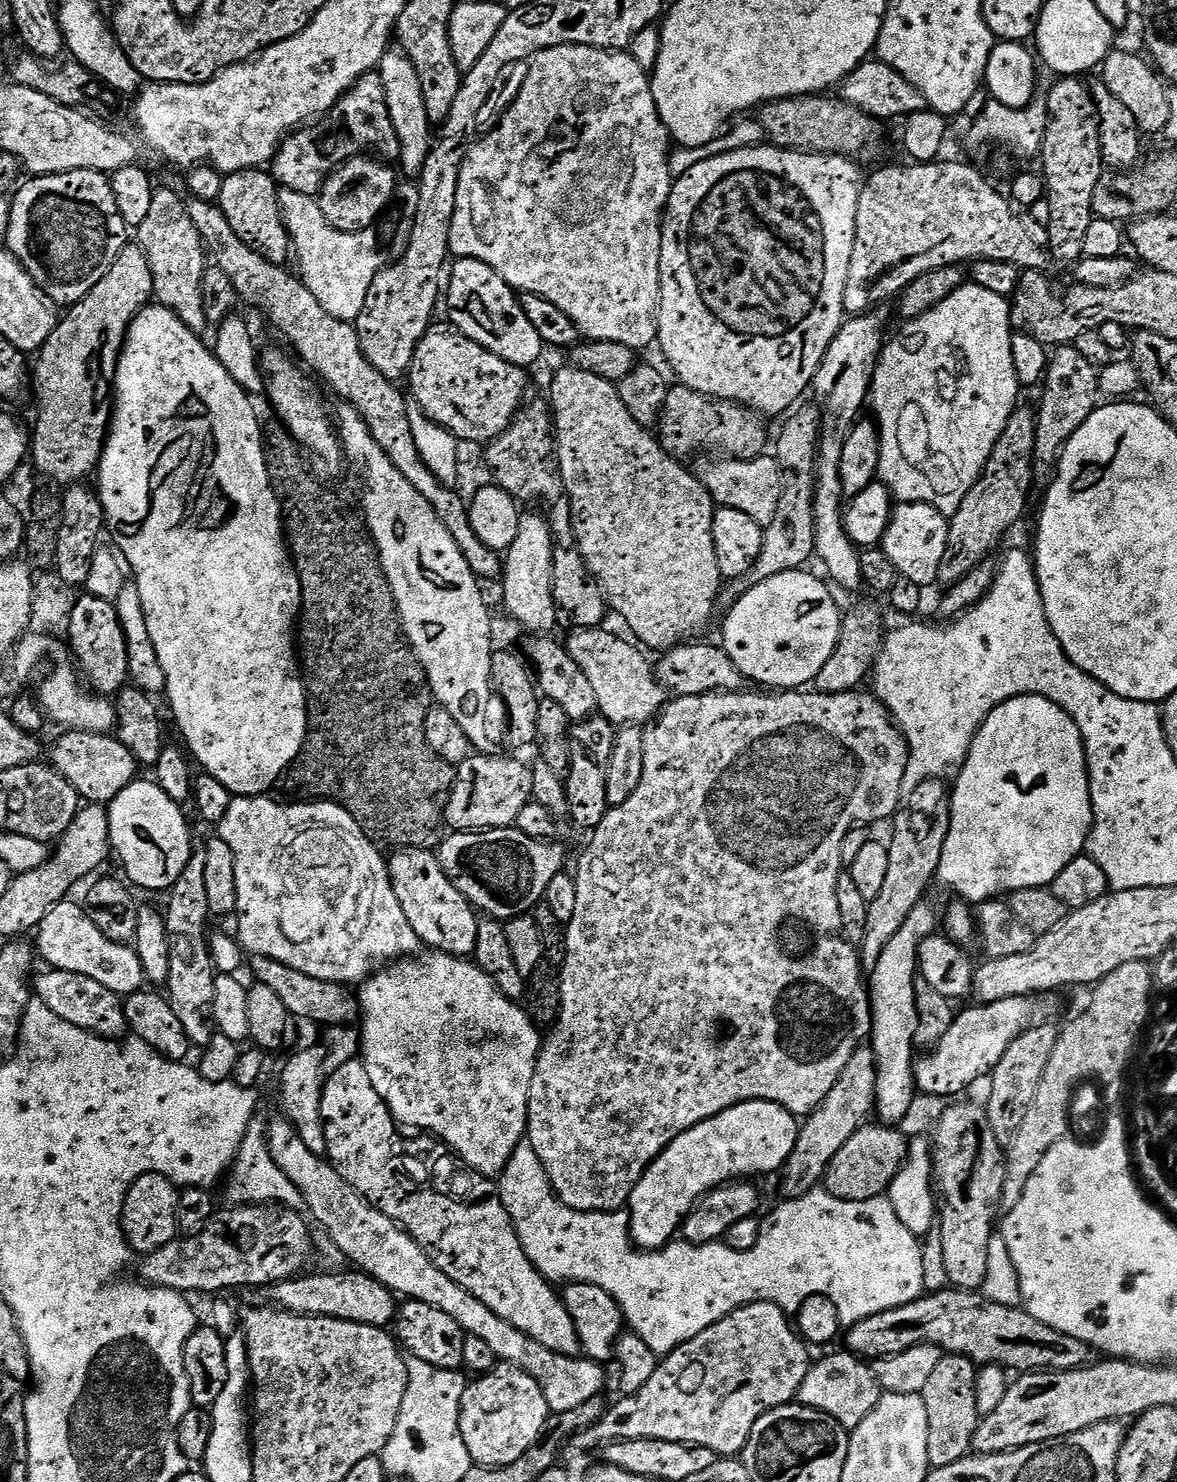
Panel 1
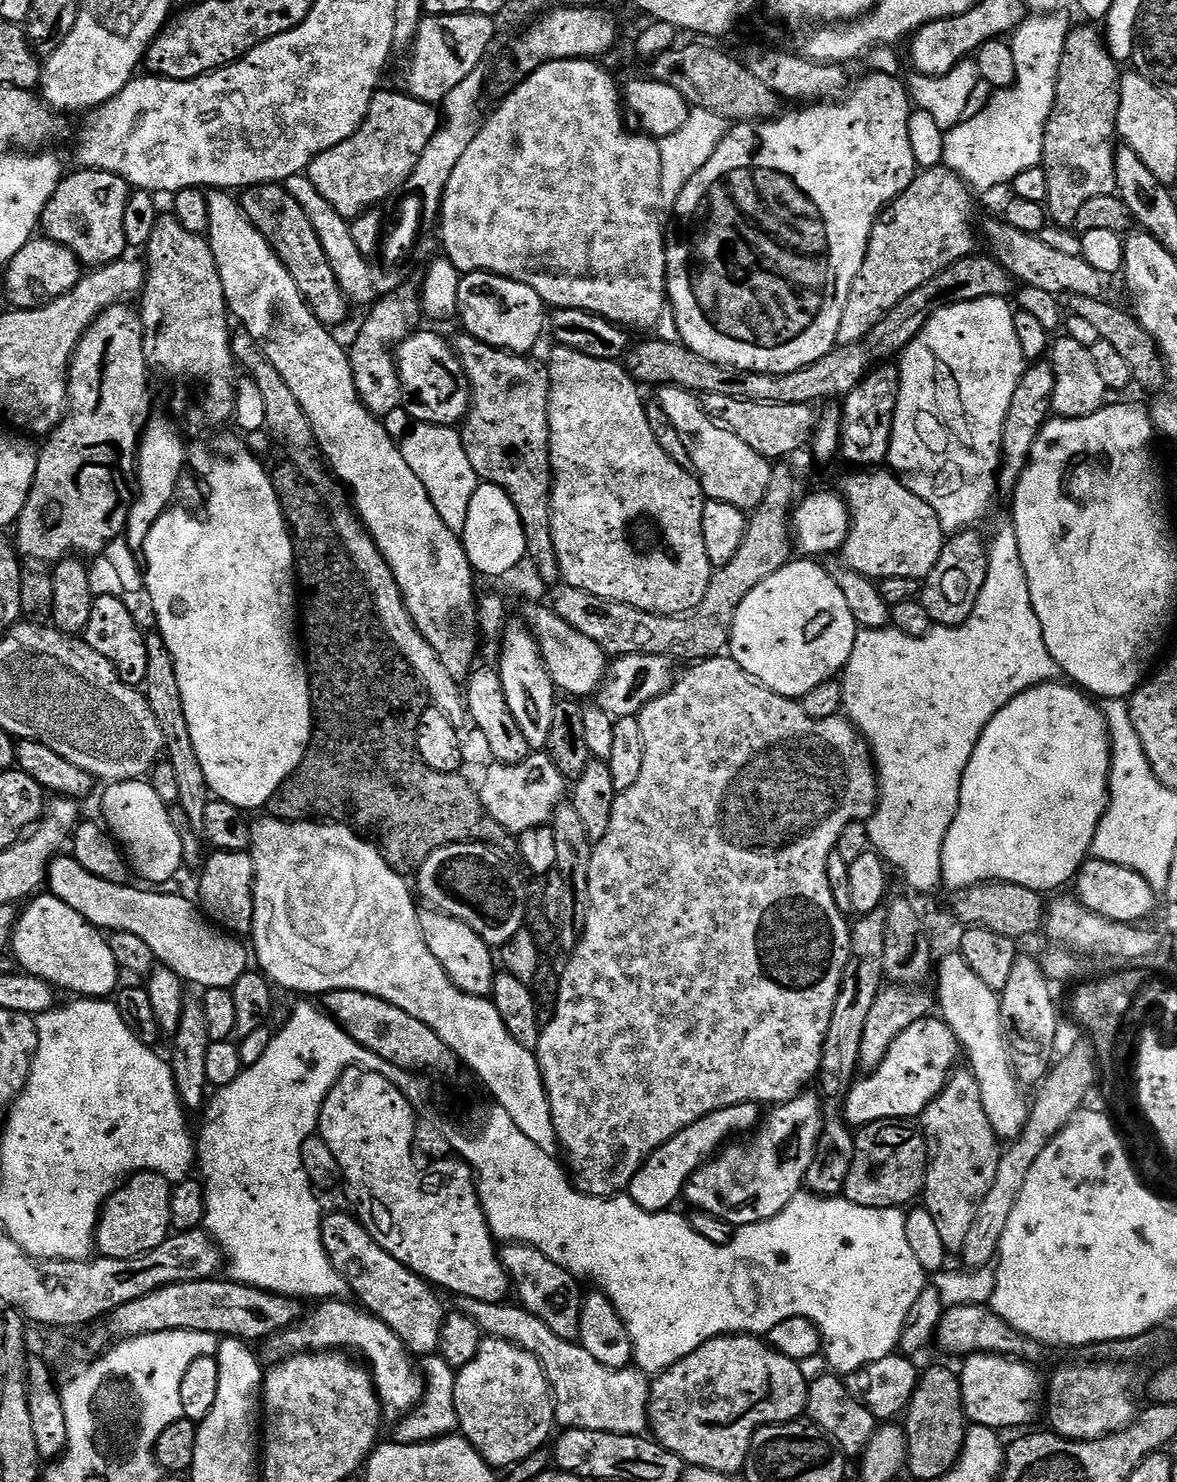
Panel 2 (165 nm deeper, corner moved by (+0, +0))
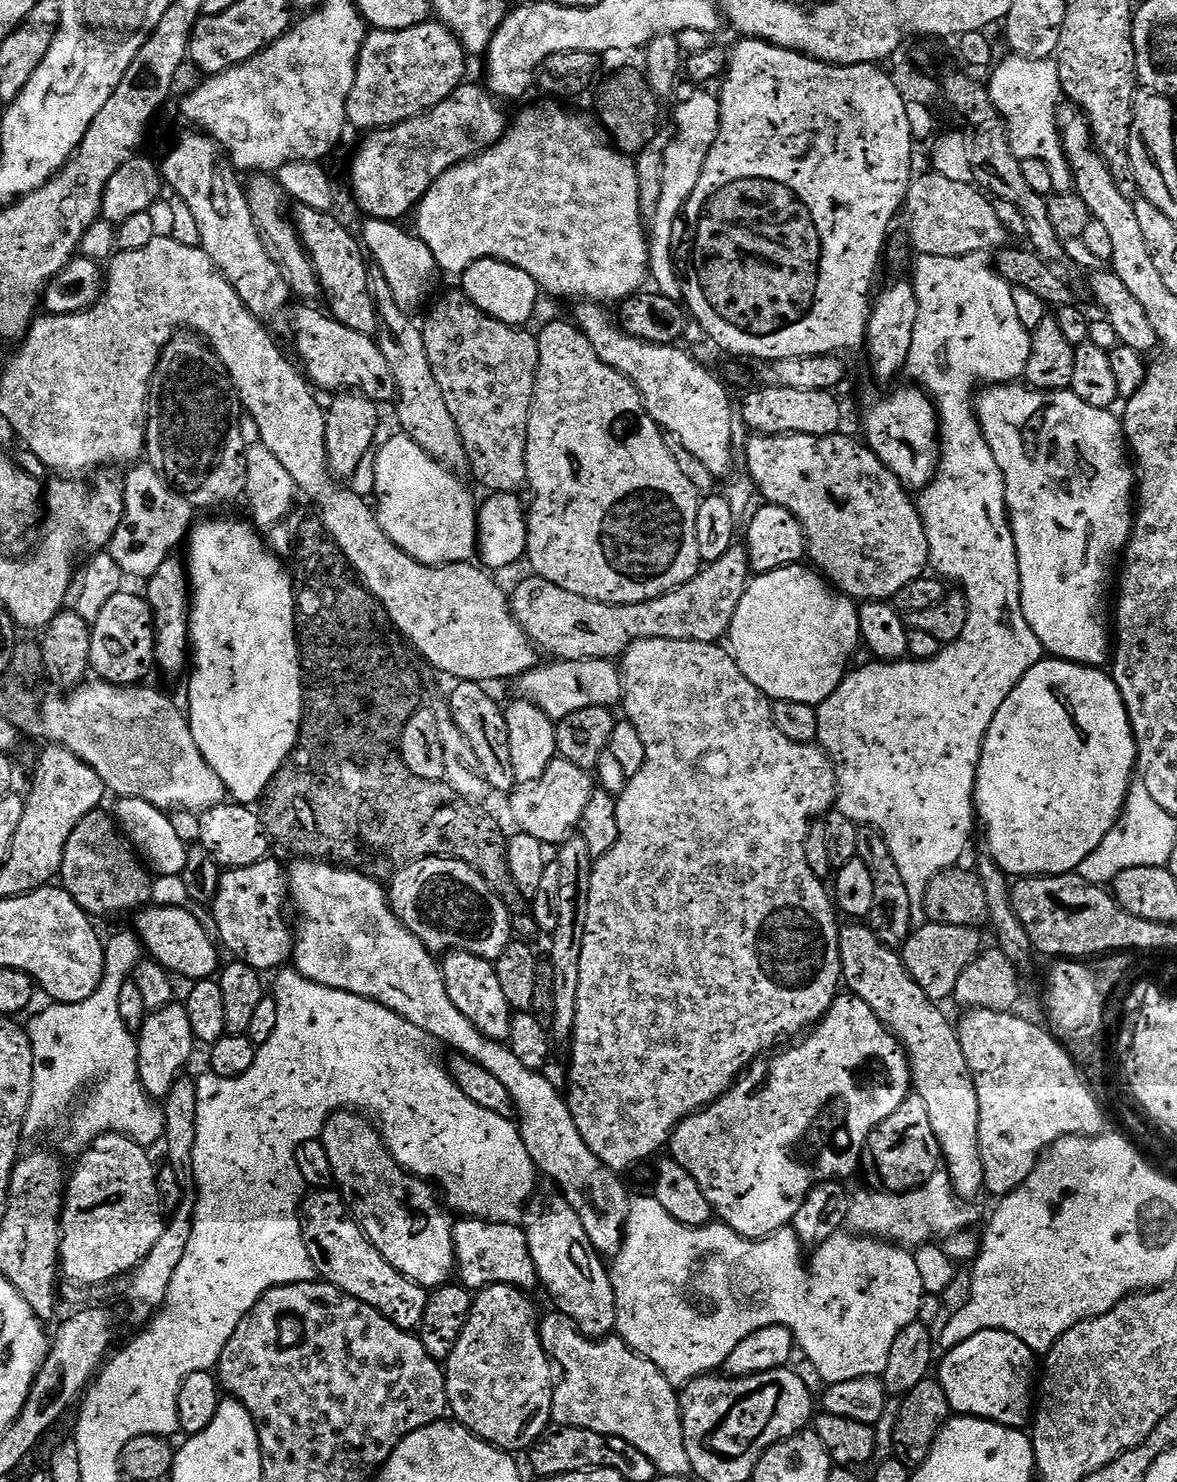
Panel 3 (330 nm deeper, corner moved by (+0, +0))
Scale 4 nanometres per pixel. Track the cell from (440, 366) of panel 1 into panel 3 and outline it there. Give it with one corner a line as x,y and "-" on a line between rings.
316,306
300,307
304,308
291,309
292,336
296,339
295,359
303,375
319,391
321,388
331,394
359,394
377,406
397,399
390,362
386,362
386,354
382,354
380,345
373,337
358,334
358,330
350,330
350,326
342,326
342,322
335,320
327,311
319,312
312,308

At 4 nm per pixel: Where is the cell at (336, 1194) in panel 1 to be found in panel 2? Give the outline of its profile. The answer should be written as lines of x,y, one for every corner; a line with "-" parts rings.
463,1298
458,1304
459,1311
465,1312
474,1322
478,1322
481,1333
496,1338
501,1334
503,1339
511,1340
512,1343
520,1345
527,1352
533,1352
544,1366
544,1372
548,1376
548,1382
554,1397
554,1420
561,1429
585,1428
586,1430
602,1430
613,1432
623,1436
638,1436
649,1431
648,1422
648,1393
650,1391
650,1380
645,1373
629,1366
622,1369
610,1369
595,1361
593,1355
580,1346
579,1343
563,1340
546,1326
546,1322
538,1322
534,1314
520,1307
516,1302
478,1302
474,1298

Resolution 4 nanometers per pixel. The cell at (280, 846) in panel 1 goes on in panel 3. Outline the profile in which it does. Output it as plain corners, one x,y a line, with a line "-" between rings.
311,858
291,862
286,875
290,904
296,907
292,946
296,971
310,982
370,998
418,1026
433,1041
449,1044
453,1053
486,1066
514,1098
520,1137
537,1169
560,1187
556,1187
559,1195
577,1212
596,1251
615,1257
624,1243
630,1195
620,1181
623,1179
582,1142
561,1089
559,1092
543,1071
526,1070
507,1043
483,1036
450,1002
437,957
394,914
383,883
331,862

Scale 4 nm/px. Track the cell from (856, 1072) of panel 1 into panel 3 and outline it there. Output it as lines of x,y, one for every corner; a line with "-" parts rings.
931,922
919,925
902,945
904,965
908,973
922,986
922,990
930,999
944,1002
944,999
955,997
958,978
962,970
966,970
975,956
980,955
979,927
967,928
966,926
946,926

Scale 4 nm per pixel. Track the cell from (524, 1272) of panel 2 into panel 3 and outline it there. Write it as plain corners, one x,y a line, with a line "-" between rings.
460,1218
453,1223
452,1241
459,1283
469,1290
487,1288
489,1284
532,1290
540,1284
527,1246
525,1229
520,1224
494,1224
487,1220

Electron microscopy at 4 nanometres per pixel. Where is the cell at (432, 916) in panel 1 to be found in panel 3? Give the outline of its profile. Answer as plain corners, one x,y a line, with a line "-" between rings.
449,951
443,957
442,971
450,1002
454,1002
454,1006
458,1006
458,1010
462,1010
462,1014
466,1014
470,1022
474,1022
474,1026
483,1036
491,1040
507,1041
514,1009
506,1002
506,994
502,994
495,963
469,952

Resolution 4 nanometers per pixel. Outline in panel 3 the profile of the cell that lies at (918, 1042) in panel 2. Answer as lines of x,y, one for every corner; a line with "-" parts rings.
851,994
837,995
836,1001
832,1003
827,1014
820,1019
819,1024
796,1043
767,1058
757,1060
720,1099
708,1105
707,1108
701,1108
691,1116
684,1117
673,1132
670,1141
671,1159
686,1166
690,1174
694,1174
694,1182
702,1186
702,1194
706,1194
706,1202
710,1202
719,1223
727,1224
737,1234
745,1236
747,1240
764,1240
767,1236
772,1236
775,1232
781,1232
789,1227
794,1214
798,1214
802,1202
806,1202
810,1190
814,1190
816,1184
844,1182
849,1179
847,1176
854,1175
860,1168
860,1156
862,1160
862,1153
865,1151
870,1134
886,1118
890,1118
890,1114
894,1114
894,1110
898,1110
898,1106
902,1106
904,1099
913,1091
912,1067
908,1064
908,1055
904,1052
903,1044
878,1019
874,1010
870,1010
870,1006
862,1002
862,998

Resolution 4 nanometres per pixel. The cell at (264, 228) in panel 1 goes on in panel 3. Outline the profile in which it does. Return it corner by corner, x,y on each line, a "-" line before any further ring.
296,204
290,215
318,274
322,300
328,303
327,311
335,320
342,322
342,326
350,326
350,330
358,330
358,334
375,337
380,319
370,290
370,260
357,233
355,236
342,221
335,220
332,212
314,210
314,206

